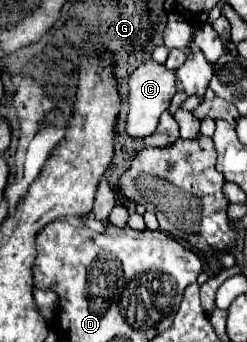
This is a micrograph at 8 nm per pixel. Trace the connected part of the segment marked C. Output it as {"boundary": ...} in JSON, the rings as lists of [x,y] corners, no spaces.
{"boundary":[[[146,61],[140,65],[128,79],[128,117],[126,117],[126,133],[130,137],[146,137],[152,135],[162,111],[170,107],[170,101],[176,93],[176,73],[168,71],[164,65],[154,61]]]}

